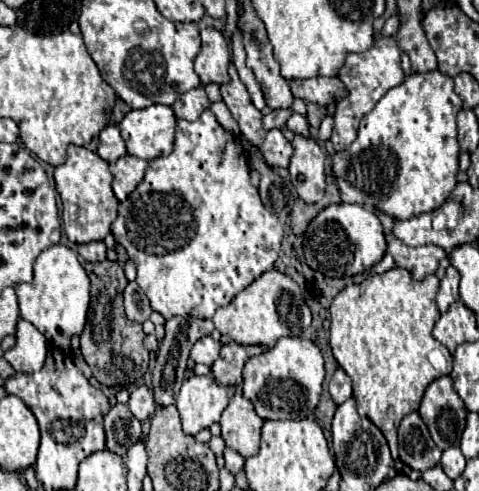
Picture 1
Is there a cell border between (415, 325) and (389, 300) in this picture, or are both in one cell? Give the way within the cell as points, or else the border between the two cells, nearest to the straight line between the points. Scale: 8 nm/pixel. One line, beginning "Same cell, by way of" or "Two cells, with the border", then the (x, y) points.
Same cell, by way of (397, 313)

